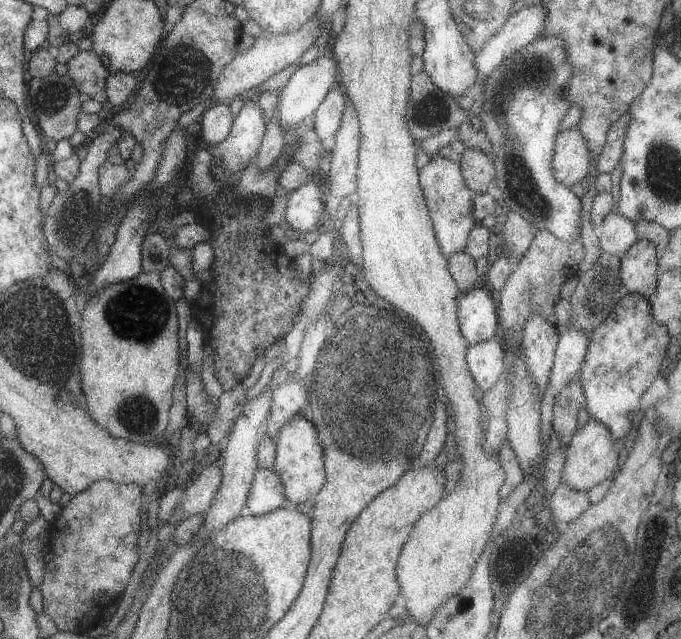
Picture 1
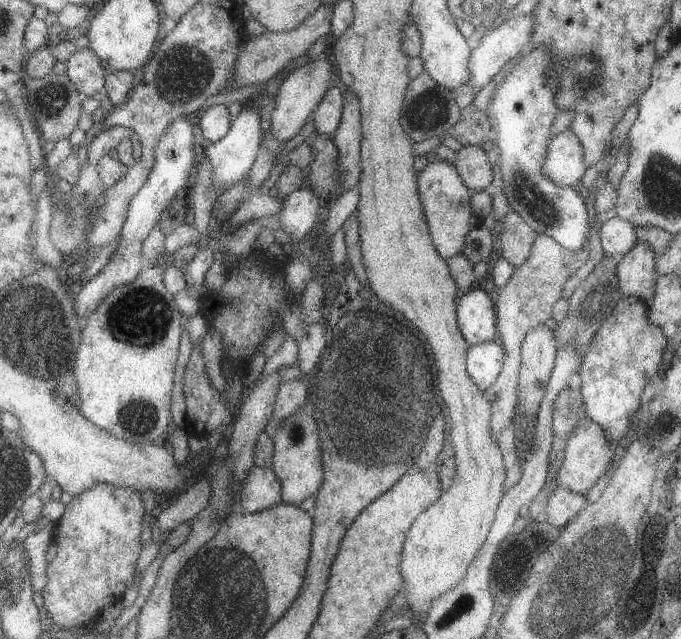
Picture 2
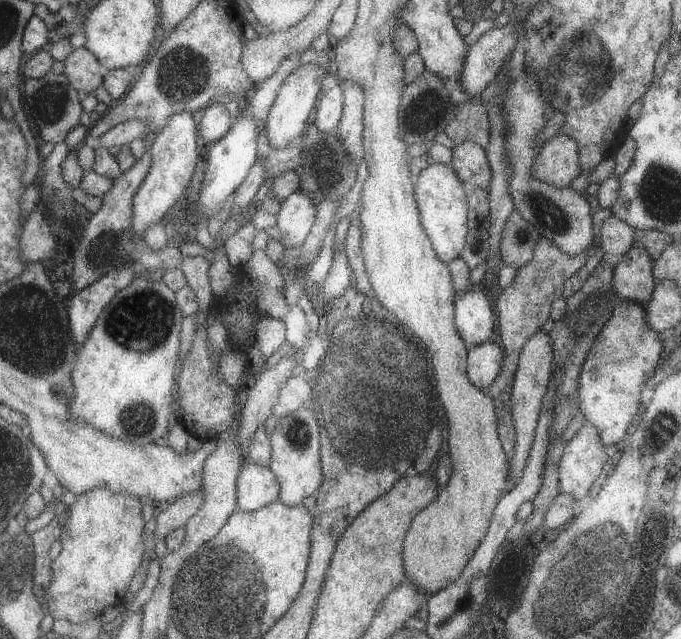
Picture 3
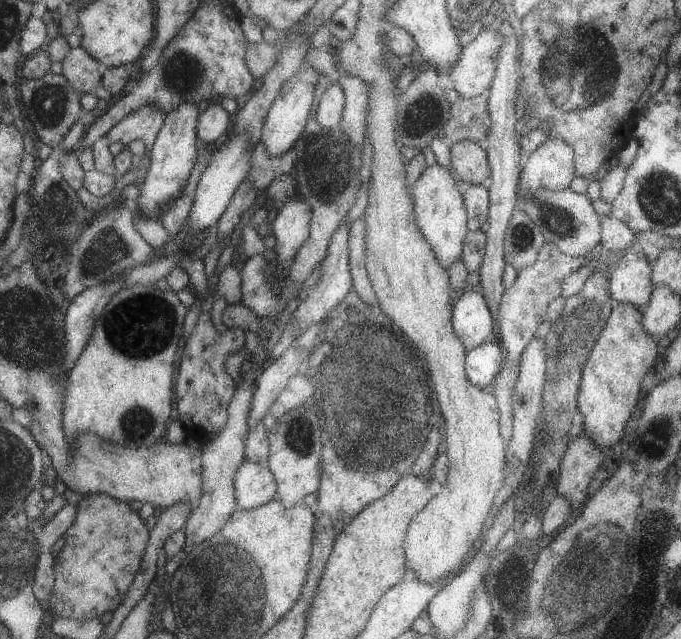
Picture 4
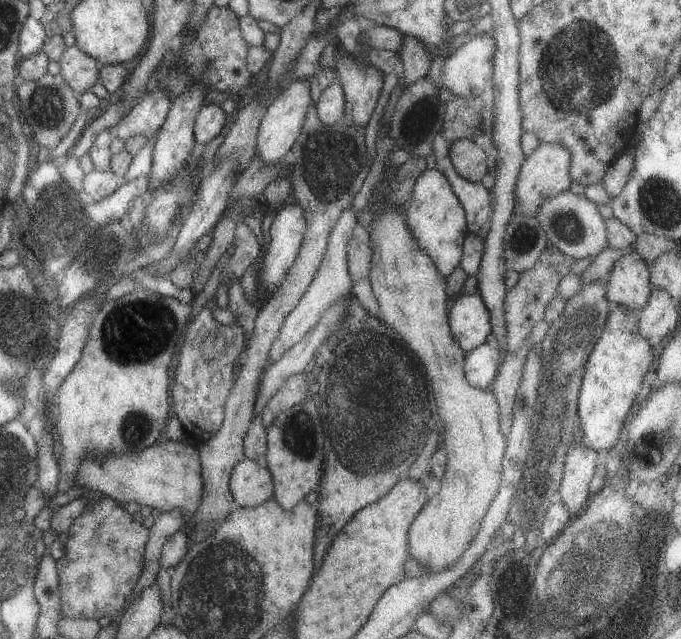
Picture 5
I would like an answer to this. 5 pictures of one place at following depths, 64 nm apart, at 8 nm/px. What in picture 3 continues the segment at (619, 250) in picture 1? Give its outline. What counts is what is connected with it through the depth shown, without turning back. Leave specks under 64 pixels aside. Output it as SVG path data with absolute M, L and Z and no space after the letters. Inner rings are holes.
M607 218L599 228L599 248L605 254L605 258L617 260L625 256L633 248L635 230L631 230L625 222L617 218Z

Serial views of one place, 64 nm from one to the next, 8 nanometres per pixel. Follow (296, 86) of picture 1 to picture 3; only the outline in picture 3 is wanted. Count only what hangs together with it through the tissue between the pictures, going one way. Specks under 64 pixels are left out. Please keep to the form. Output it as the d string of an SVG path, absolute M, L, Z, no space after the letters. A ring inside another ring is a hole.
M303 64L299 68L295 68L281 84L281 88L277 90L277 96L273 100L273 106L267 114L267 120L265 120L265 136L267 136L267 142L273 150L277 148L287 148L291 140L295 140L297 136L301 136L307 128L307 116L309 112L315 108L317 104L317 98L321 96L323 92L323 78L327 76L327 72L317 66L317 64Z

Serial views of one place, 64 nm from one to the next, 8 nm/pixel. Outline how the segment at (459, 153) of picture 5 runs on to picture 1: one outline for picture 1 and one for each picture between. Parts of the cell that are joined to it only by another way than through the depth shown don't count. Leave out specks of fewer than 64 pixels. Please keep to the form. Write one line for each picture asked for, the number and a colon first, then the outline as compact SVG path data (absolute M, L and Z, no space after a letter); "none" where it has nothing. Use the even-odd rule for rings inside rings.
1: M465 148L463 154L459 154L459 158L457 158L457 166L459 166L465 188L469 192L473 192L475 196L485 194L487 186L495 178L493 158L475 148Z
2: M461 146L461 150L455 152L453 168L471 194L485 192L485 188L493 182L491 154L483 152L477 146Z
3: M461 142L451 150L449 168L465 188L483 188L491 180L485 150L473 142Z
4: M457 142L451 144L451 164L449 172L457 182L467 186L481 186L485 178L489 178L489 164L487 154L475 142Z

